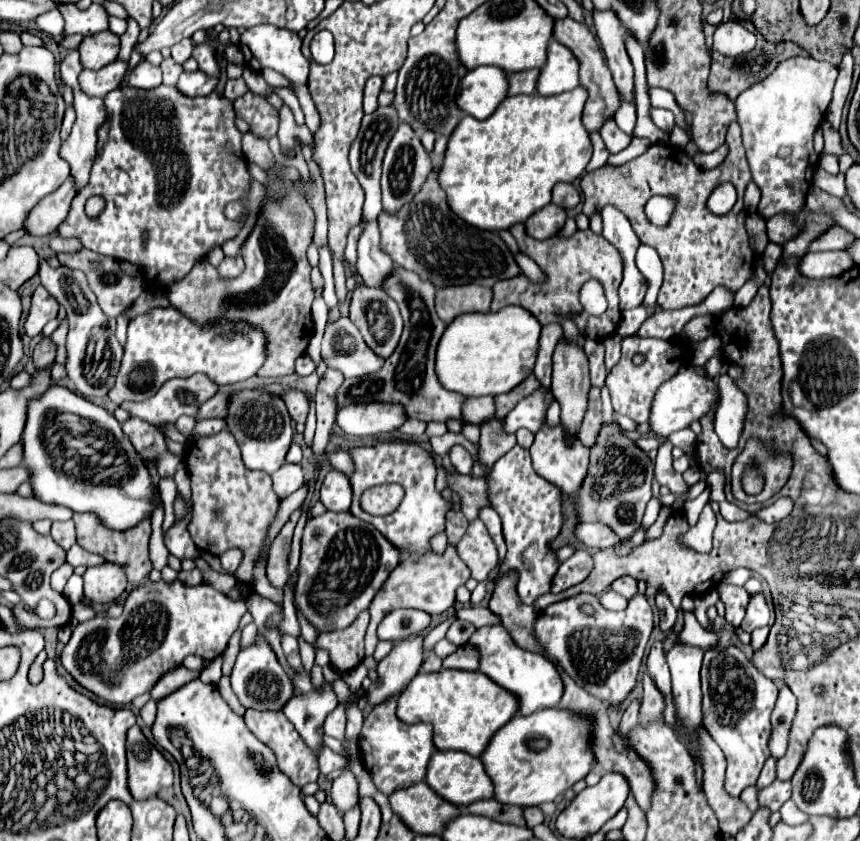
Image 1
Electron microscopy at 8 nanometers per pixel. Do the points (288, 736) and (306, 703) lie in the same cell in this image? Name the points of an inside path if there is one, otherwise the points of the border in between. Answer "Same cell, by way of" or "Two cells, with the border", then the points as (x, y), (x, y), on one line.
Two cells, with the border (282, 710), (283, 714), (287, 716), (291, 724), (295, 726), (297, 732), (302, 736), (302, 739), (305, 740), (317, 756)

